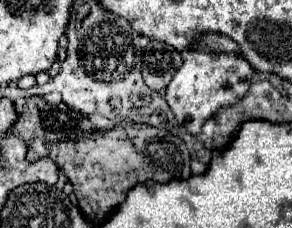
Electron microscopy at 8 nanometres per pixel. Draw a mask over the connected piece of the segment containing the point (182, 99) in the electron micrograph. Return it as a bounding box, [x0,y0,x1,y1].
[166,52,254,134]

